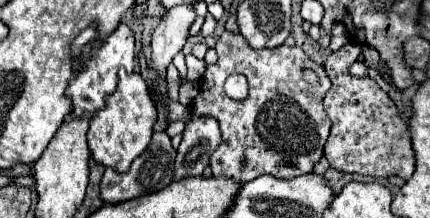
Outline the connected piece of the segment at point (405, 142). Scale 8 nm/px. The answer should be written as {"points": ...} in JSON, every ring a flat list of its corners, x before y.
{"points":[[350,41,338,51,330,53,324,63,324,71,332,81,332,87,324,97,324,109,332,121,324,155,330,165,342,173,358,173,368,177,398,175,408,179,414,171,414,149,406,131,406,121,398,117,396,105,374,79,354,77,348,73,348,67,358,59,360,53,362,47]]}

